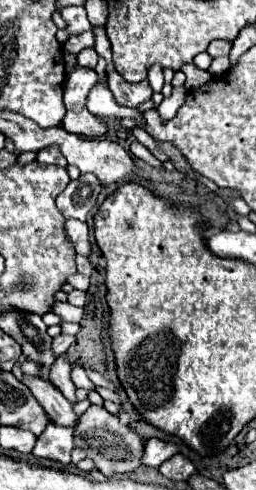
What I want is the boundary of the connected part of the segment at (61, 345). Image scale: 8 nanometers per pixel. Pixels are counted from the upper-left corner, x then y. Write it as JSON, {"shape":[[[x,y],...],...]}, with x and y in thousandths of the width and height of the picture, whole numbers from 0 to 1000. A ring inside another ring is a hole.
{"shape":[[[230,684],[230,688],[215,688],[207,700],[199,700],[207,724],[246,724],[270,712],[277,700],[293,700],[293,688],[285,684]]]}

